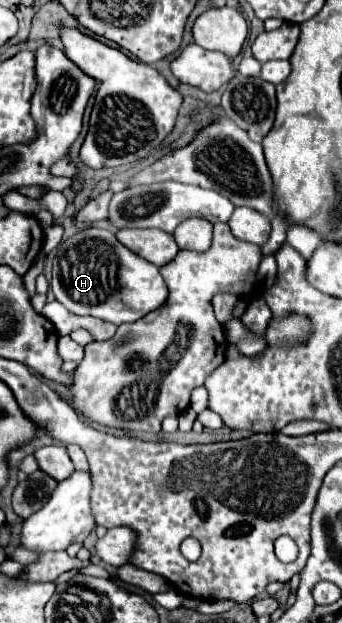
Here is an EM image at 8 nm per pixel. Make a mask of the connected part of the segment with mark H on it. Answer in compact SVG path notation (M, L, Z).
M88 227L58 245L52 261L54 297L76 315L92 315L114 325L134 323L168 299L160 269L126 249L112 231Z

